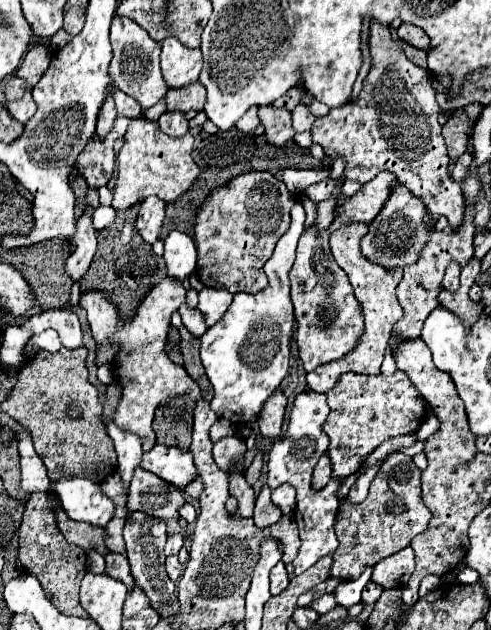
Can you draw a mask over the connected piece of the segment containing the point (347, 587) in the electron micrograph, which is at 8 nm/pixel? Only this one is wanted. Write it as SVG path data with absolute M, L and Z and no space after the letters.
M366 567L366 571L356 579L356 581L348 581L348 583L340 583L336 593L336 601L342 607L352 607L356 603L362 601L362 589L366 587L366 583L372 577L372 567Z

